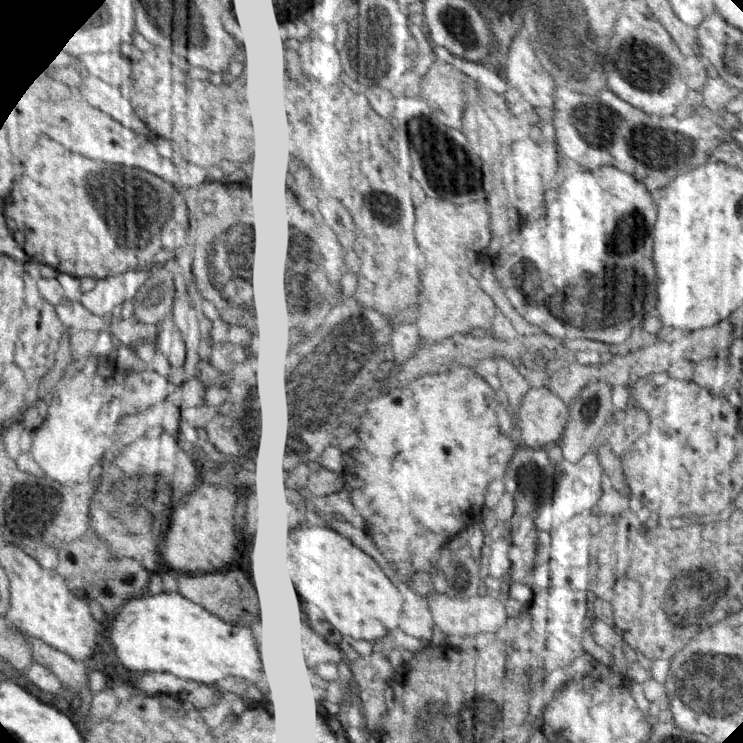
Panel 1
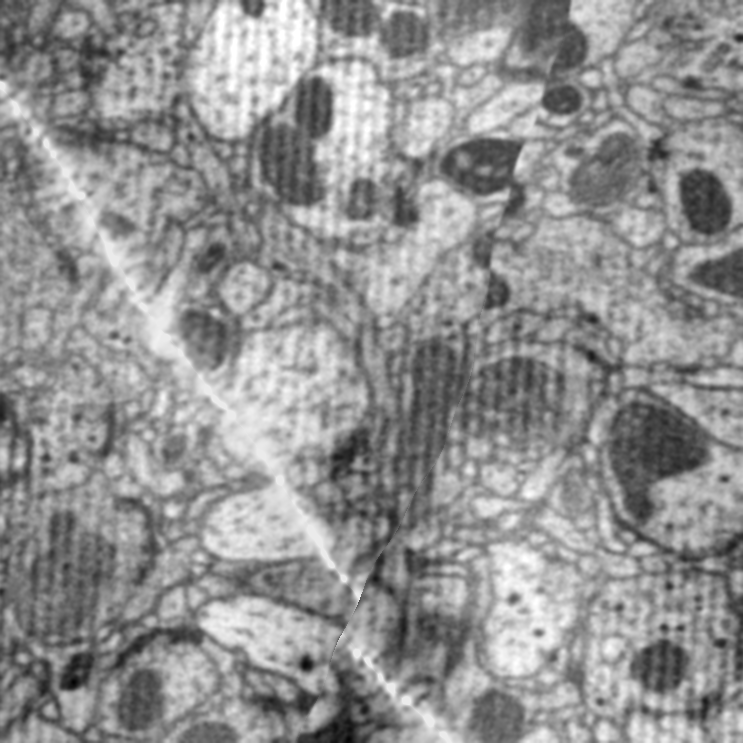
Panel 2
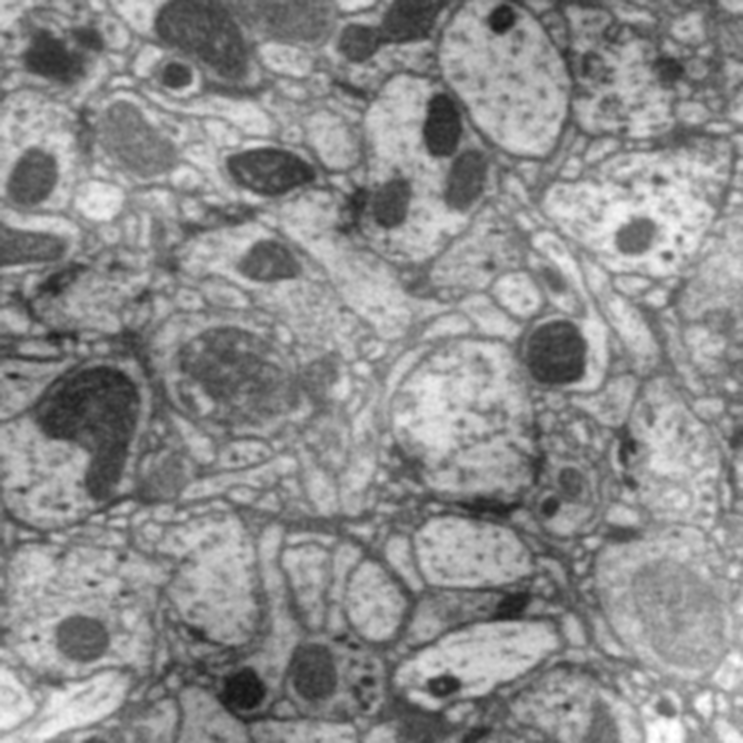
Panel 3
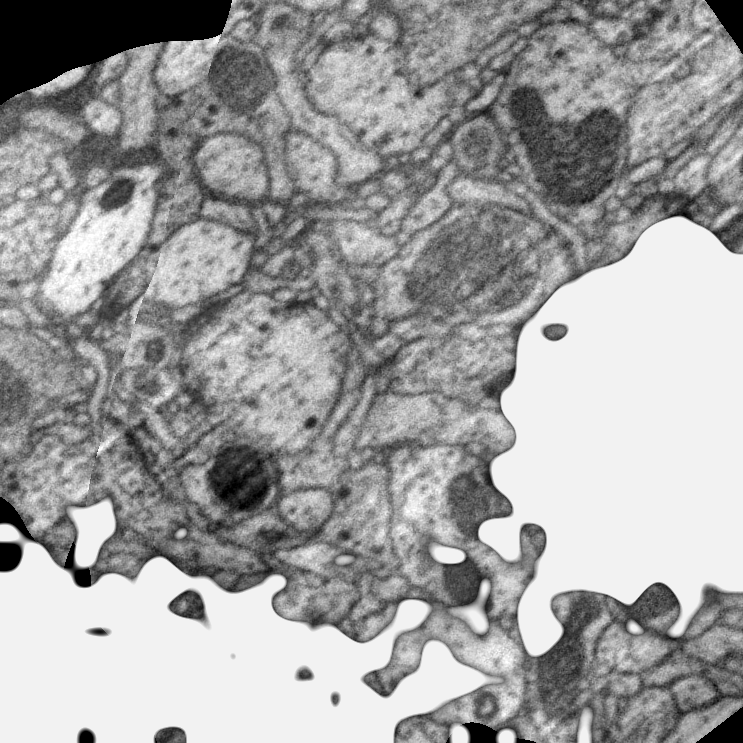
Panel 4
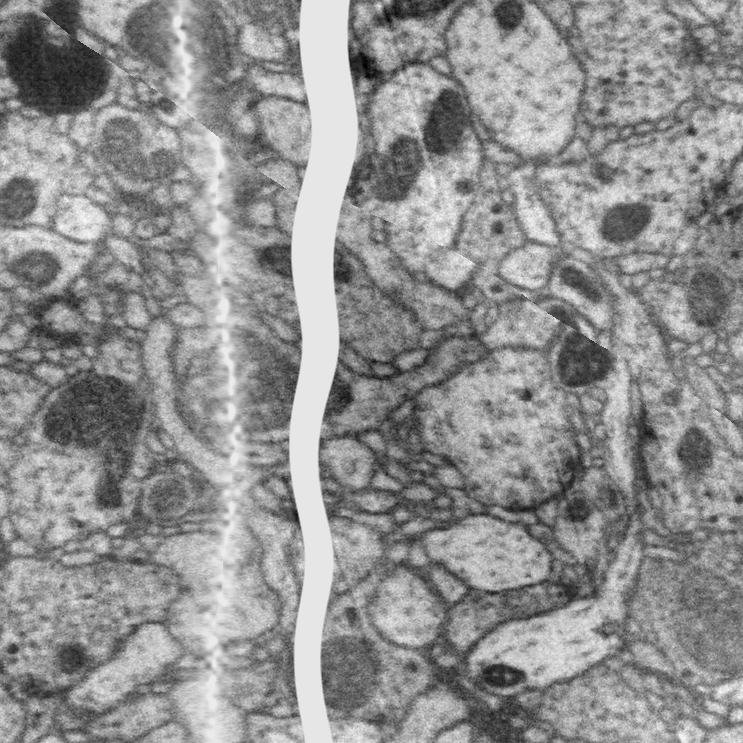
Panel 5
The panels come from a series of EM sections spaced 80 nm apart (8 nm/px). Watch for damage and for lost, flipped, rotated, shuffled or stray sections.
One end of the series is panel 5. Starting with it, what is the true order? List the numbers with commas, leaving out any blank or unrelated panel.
5, 4, 3, 2, 1

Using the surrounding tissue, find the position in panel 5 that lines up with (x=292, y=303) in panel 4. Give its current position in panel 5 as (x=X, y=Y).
(x=449, y=463)

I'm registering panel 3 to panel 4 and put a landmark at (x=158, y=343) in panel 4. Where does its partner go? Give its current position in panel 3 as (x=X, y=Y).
(x=539, y=512)

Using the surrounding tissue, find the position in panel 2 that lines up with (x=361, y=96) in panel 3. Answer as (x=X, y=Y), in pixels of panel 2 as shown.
(x=395, y=86)

